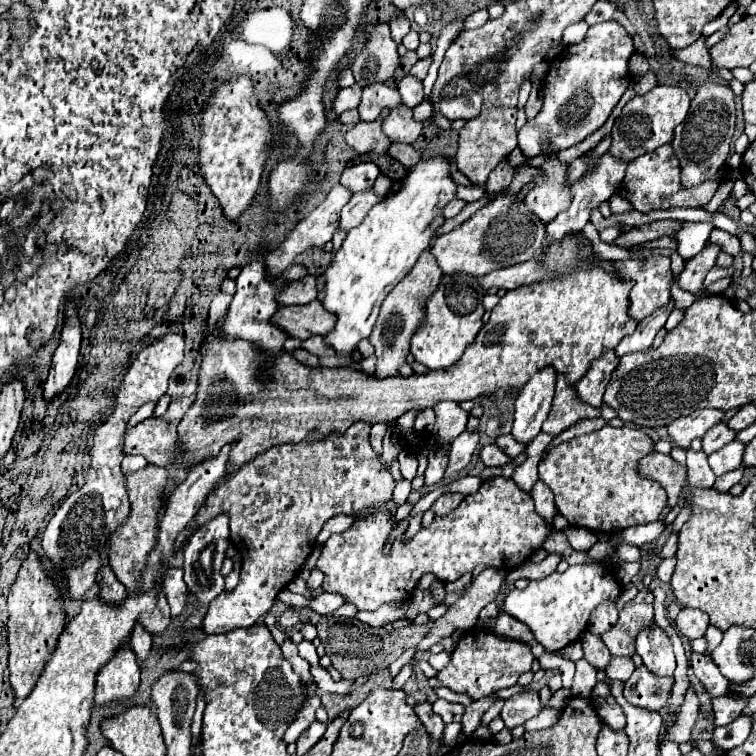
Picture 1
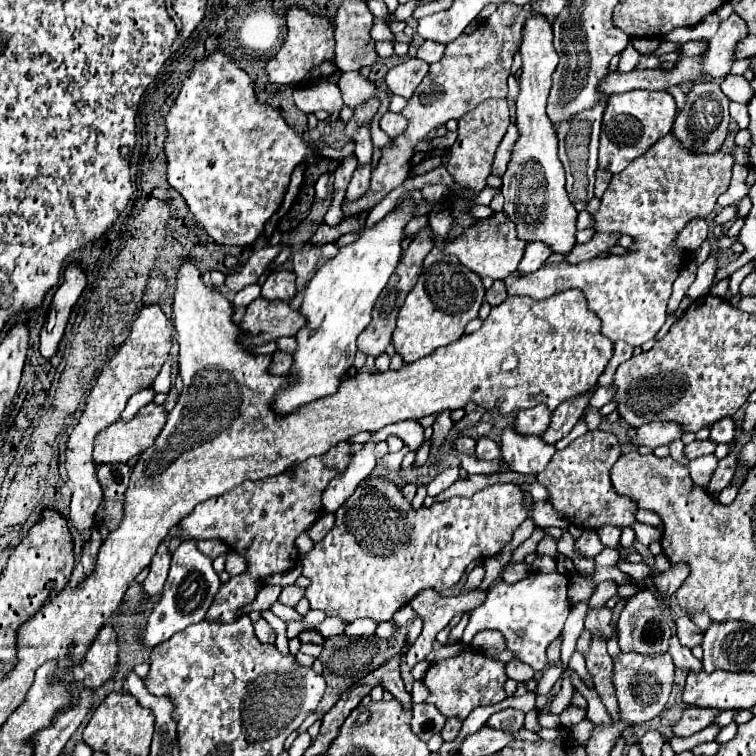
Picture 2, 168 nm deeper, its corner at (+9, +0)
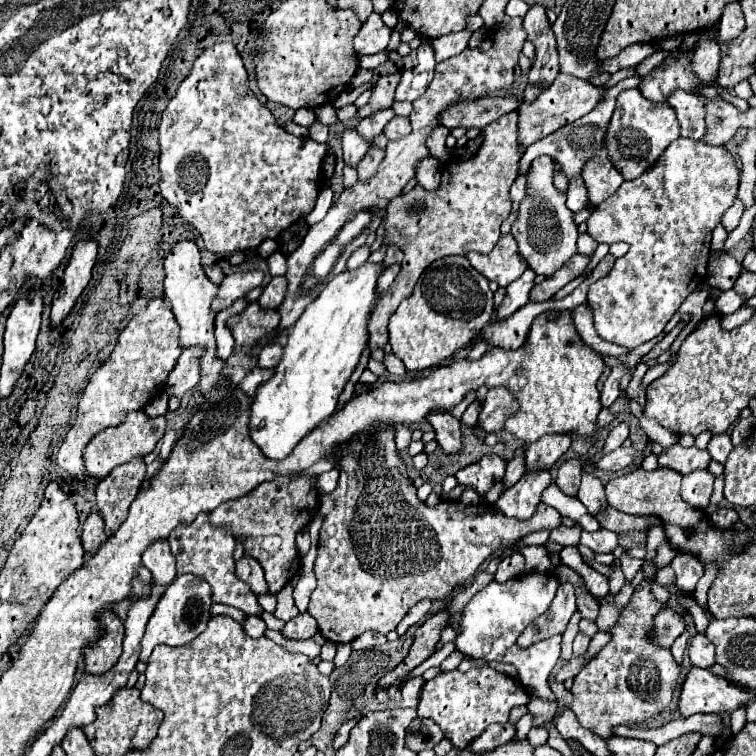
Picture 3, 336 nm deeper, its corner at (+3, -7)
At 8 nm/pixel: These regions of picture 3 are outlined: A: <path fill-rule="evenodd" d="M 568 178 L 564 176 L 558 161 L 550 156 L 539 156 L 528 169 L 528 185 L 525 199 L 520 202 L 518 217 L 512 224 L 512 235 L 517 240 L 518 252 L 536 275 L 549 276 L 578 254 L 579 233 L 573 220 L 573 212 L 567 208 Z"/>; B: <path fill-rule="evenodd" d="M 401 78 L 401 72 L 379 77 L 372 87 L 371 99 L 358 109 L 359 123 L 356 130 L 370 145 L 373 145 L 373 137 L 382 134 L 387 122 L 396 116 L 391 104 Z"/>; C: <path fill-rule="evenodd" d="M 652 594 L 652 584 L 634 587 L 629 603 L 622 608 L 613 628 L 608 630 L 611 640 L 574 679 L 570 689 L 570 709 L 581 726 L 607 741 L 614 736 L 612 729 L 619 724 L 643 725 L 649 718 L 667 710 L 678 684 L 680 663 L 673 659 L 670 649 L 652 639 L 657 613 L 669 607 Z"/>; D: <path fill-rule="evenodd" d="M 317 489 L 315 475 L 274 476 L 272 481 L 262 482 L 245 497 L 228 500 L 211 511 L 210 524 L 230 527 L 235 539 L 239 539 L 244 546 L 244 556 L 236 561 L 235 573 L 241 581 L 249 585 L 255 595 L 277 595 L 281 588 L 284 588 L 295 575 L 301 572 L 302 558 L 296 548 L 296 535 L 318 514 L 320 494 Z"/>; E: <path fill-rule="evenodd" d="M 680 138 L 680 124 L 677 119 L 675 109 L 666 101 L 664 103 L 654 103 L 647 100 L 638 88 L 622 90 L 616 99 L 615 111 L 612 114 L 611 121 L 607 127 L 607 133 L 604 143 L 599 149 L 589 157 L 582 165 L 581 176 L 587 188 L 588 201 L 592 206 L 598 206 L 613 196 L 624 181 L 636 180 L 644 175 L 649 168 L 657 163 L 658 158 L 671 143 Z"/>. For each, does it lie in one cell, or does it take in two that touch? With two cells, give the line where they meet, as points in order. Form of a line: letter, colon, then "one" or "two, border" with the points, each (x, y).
A: two, border (554, 161), (553, 184), (561, 192), (565, 193)
B: two, border (391, 108), (378, 109), (359, 119)
C: one
D: two, border (244, 554), (250, 555), (262, 568), (268, 593)
E: two, border (605, 142), (608, 160), (624, 180)

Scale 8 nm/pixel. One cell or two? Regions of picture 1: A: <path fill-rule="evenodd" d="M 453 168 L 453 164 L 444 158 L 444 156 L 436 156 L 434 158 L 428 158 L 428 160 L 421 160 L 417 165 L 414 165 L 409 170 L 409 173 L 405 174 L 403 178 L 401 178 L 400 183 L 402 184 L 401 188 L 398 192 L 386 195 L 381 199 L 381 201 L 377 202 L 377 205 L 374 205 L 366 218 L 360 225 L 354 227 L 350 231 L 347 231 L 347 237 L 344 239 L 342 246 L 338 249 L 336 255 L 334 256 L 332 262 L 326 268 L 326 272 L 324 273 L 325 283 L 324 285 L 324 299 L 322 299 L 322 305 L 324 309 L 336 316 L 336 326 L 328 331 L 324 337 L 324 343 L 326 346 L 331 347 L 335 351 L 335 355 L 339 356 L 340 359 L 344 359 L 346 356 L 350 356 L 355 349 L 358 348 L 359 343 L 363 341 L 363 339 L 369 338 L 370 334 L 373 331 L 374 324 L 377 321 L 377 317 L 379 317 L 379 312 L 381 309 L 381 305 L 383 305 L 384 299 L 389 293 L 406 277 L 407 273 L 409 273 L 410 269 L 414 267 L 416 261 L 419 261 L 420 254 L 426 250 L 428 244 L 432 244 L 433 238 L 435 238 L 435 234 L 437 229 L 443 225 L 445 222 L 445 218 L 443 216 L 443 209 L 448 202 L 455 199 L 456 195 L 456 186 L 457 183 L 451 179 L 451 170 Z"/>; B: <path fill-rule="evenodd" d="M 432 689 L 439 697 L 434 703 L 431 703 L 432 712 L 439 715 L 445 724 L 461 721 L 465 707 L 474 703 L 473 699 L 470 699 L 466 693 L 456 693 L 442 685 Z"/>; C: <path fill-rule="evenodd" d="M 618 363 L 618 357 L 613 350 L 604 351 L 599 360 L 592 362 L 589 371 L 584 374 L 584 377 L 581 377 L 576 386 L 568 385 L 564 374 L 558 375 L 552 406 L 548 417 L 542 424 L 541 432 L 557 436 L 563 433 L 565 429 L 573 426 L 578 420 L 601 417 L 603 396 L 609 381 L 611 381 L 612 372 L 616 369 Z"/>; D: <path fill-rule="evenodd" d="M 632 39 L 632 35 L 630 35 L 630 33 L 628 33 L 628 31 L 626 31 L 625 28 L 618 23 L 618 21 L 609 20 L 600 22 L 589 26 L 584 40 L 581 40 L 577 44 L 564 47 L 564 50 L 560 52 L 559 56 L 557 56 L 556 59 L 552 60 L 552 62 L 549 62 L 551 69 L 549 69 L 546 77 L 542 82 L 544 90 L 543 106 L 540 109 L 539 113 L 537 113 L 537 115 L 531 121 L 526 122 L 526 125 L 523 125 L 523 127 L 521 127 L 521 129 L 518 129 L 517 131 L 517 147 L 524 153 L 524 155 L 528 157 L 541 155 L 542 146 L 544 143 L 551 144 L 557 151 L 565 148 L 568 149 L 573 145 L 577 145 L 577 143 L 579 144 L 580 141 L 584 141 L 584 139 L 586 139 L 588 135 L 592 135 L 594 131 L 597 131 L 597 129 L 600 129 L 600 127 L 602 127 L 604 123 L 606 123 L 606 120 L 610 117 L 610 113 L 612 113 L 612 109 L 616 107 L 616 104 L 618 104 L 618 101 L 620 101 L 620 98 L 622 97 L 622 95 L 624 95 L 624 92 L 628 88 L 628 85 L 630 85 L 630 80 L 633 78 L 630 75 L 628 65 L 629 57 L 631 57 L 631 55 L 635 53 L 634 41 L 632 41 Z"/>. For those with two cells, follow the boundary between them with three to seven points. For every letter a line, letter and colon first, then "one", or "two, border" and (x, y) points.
A: one
B: two, border (438, 698), (442, 697), (451, 702), (459, 702), (464, 707)
C: two, border (575, 386), (574, 389), (580, 399), (587, 404), (600, 407)
D: one

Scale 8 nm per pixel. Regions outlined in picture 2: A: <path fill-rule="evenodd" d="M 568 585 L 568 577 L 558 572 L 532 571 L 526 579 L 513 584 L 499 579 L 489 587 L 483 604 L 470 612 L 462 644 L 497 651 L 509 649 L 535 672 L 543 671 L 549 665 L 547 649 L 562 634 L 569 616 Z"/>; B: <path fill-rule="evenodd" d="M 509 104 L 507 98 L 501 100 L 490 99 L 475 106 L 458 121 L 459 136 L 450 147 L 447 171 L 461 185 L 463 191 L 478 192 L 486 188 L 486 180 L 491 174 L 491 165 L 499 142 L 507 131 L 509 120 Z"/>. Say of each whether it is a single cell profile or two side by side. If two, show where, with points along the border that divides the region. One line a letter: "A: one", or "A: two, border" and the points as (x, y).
A: two, border (470, 645), (470, 641), (481, 630), (496, 629), (503, 635), (507, 649)
B: one

